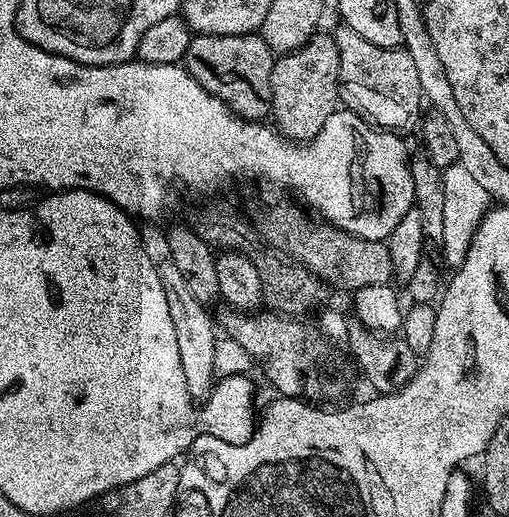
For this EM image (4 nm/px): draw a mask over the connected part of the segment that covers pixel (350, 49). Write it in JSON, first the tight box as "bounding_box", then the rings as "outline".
{"bounding_box":[331,23,423,135],"outline":[[[343,23],[338,24],[338,29],[331,33],[335,47],[339,51],[339,71],[341,72],[339,89],[350,101],[352,108],[362,118],[368,119],[376,128],[382,131],[392,131],[398,135],[404,135],[408,129],[416,130],[422,120],[423,94],[420,89],[418,72],[415,71],[414,60],[404,47],[388,49],[387,47],[375,47],[375,43],[367,43],[363,35],[351,31]]]}

